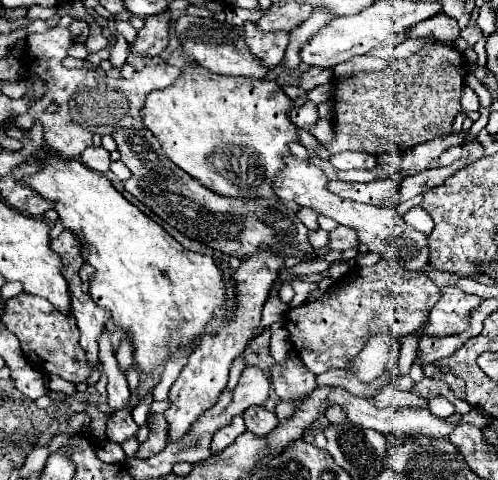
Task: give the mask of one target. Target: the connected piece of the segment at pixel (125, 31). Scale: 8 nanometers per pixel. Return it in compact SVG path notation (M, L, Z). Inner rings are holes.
M116 22L116 30L118 30L118 34L122 34L126 38L128 44L136 42L136 30L132 28L130 22Z

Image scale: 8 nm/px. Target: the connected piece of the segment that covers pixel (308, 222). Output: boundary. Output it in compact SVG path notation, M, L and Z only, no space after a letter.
M300 208L296 214L298 214L300 222L302 222L308 230L320 230L320 226L318 226L318 214L316 214L312 208Z

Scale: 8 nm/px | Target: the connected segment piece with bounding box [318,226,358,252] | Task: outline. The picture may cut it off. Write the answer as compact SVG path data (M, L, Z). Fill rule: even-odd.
M338 226L334 232L330 232L330 244L328 248L324 250L318 250L318 252L328 252L328 250L338 250L338 252L344 252L348 248L356 248L358 246L358 234L350 228L344 228L344 226Z

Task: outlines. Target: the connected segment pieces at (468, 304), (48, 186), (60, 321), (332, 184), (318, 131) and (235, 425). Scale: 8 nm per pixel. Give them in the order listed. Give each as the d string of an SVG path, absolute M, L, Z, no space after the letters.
M442 288L442 300L432 308L422 336L452 336L470 328L470 314L482 304L480 296L458 288Z
M48 156L40 162L42 172L26 178L26 184L32 184L36 192L56 202L54 210L62 218L64 228L76 232L78 238L88 246L88 264L96 268L92 276L90 296L98 306L112 312L116 328L126 334L126 340L134 348L136 368L148 376L154 376L156 368L166 364L176 352L186 350L192 354L198 348L200 338L204 338L208 324L214 322L220 310L226 308L224 278L216 262L210 256L182 248L182 244L178 244L162 226L132 206L106 176L92 172L82 162L64 160L58 156Z
M20 294L6 302L6 312L4 312L2 320L8 326L8 330L20 340L24 356L28 356L28 360L38 362L38 366L44 372L56 374L64 380L72 380L74 384L84 382L94 385L98 382L100 372L96 368L90 368L86 362L84 350L78 344L80 330L78 330L72 314L66 316L66 314L58 312L46 298Z
M330 180L328 190L346 200L356 200L374 206L388 206L388 208L396 206L398 196L398 184L394 180L374 180L368 184Z
M318 120L318 124L312 128L312 134L314 134L314 138L322 144L322 146L326 146L330 140L334 140L334 126L330 124L330 120Z
M242 414L234 416L234 418L230 420L228 426L218 428L218 432L214 432L214 436L212 436L212 444L210 444L210 452L220 452L220 450L224 450L224 448L230 446L230 444L232 444L244 430L246 430L246 428L244 428Z

